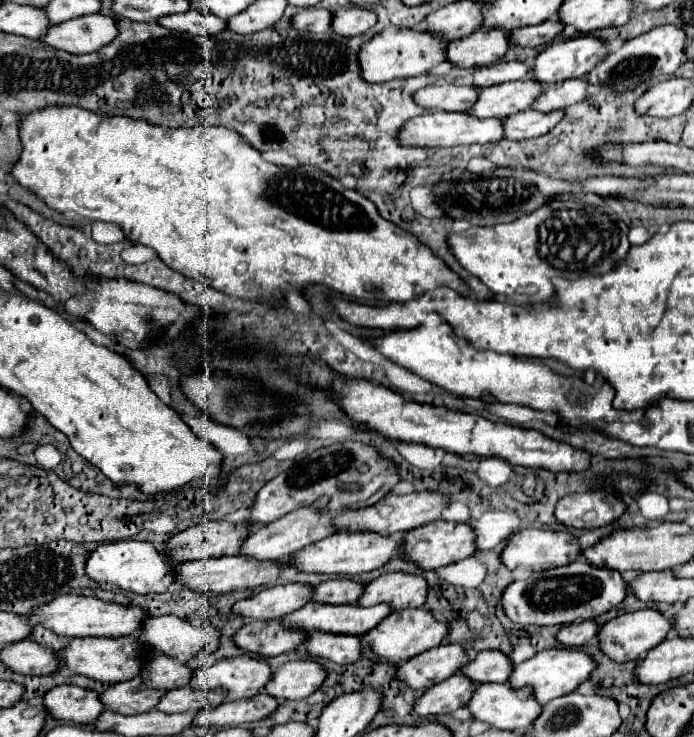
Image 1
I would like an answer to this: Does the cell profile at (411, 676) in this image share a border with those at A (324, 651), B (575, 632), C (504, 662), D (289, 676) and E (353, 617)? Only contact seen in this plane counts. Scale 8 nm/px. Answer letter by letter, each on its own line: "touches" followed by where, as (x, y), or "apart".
A: apart
B: apart
C: touches (466, 664)
D: apart
E: apart

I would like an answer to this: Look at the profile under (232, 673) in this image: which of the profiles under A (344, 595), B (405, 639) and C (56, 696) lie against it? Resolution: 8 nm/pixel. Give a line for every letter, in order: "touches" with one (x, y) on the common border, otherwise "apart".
A: apart
B: apart
C: apart

